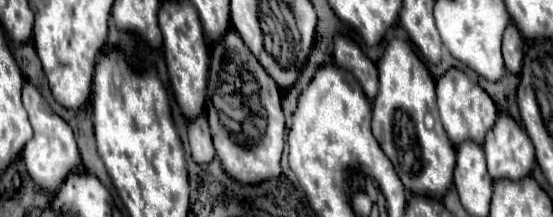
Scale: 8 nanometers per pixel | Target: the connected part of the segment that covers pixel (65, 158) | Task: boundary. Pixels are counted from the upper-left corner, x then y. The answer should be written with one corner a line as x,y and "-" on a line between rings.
28,81
24,83
22,101
24,101
24,107
28,111
30,123
34,127
34,137
22,149
22,159
24,159
26,169
32,175
32,179
38,185
42,185
40,189
48,191
48,193
54,193
56,187
68,177
68,173
74,171
80,163
80,153
78,153
78,147
76,147
74,133
72,133
70,125
60,115
56,115
52,111
52,107
44,101
44,97
42,97
42,93
36,85
32,85

